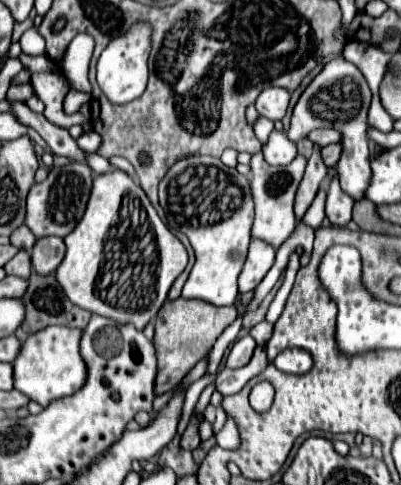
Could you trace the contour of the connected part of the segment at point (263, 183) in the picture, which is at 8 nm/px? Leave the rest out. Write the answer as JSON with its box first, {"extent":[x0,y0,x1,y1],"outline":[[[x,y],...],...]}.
{"extent":[250,153,306,249],"outline":[[[262,153],[252,155],[250,161],[250,189],[252,189],[252,199],[254,199],[254,223],[252,223],[252,237],[262,239],[270,243],[274,249],[280,249],[280,245],[292,235],[296,227],[296,217],[294,217],[294,195],[300,185],[300,179],[306,169],[306,159],[298,155],[290,165],[284,167],[272,167],[264,161]]]}

